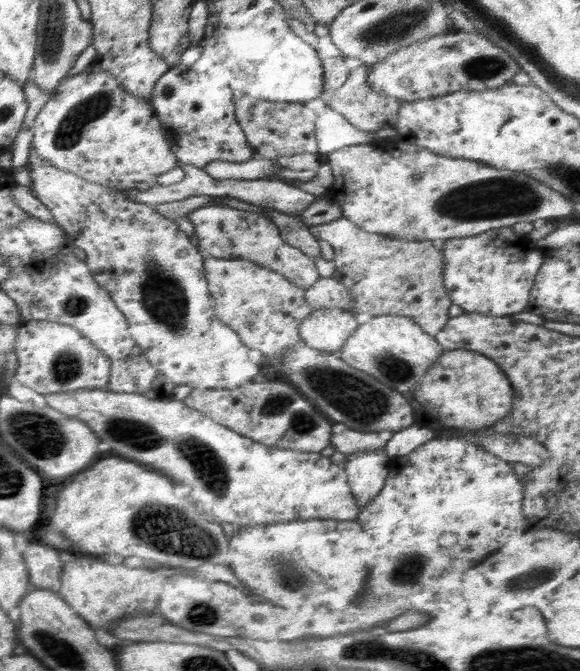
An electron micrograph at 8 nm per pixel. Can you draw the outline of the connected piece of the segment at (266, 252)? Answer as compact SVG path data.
M213 204L195 209L187 214L194 225L195 236L200 240L204 256L223 259L246 259L282 274L292 285L303 290L314 285L321 277L315 262L299 248L294 248L281 238L277 225L268 217L238 204Z

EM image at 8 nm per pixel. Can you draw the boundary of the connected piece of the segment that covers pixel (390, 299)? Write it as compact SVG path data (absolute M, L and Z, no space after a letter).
M347 218L309 226L312 236L326 240L334 250L335 274L350 292L352 312L373 316L406 316L426 334L434 336L448 322L450 303L444 287L445 260L440 242L430 240L398 240L384 234L366 232Z

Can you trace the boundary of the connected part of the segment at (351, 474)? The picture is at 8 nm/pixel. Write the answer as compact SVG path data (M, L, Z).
M363 450L347 455L343 467L360 511L385 485L389 458L385 452L375 450Z

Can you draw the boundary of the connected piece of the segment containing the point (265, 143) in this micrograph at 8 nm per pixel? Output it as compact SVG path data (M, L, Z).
M244 92L233 93L235 117L258 157L269 159L317 153L315 122L317 115L304 107L303 102L278 102L258 99Z

